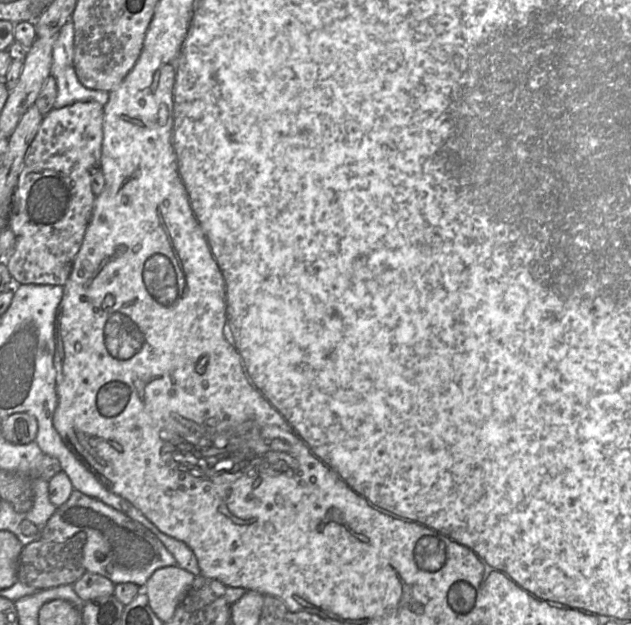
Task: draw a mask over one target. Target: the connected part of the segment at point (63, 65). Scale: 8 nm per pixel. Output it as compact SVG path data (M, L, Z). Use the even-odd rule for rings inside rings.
M69 19L55 39L52 52L51 76L57 82L55 109L76 102L97 102L105 106L110 92L84 87L79 81L74 66L74 23Z

